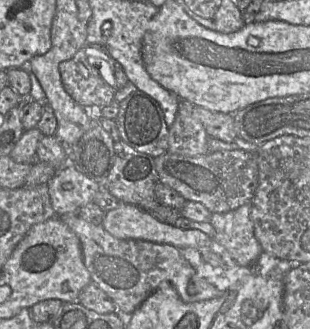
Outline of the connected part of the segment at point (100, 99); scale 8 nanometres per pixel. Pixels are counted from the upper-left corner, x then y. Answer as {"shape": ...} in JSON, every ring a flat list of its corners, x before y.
{"shape":[[81,48,71,59,59,64,66,92,78,104,94,111,111,104,117,91,97,70,95,62,96,57]]}

